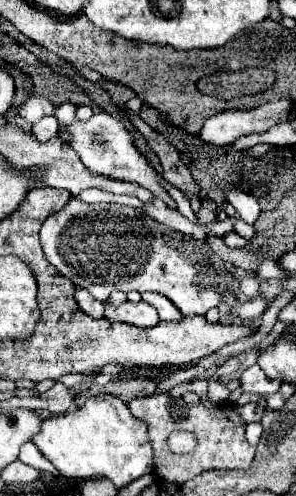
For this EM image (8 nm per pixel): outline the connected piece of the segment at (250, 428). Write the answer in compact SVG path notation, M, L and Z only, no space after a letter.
M253 422L246 425L245 435L248 442L257 446L263 432L262 425L259 422Z

